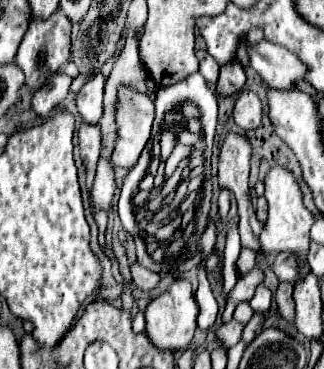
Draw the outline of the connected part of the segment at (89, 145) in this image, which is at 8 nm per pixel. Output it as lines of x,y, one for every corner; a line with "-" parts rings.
82,123
78,131
80,139
80,155
86,165
86,186
90,191
95,178
96,163
100,157
100,127
98,125
88,125

